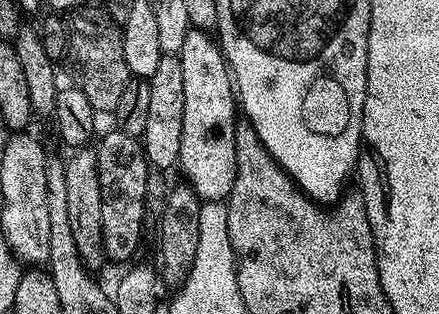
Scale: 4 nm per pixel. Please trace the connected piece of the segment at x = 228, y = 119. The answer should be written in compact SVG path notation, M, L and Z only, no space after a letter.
M190 28L178 55L182 64L182 97L186 104L182 108L182 148L179 169L184 169L187 185L191 186L201 200L219 202L227 199L236 179L236 141L234 132L238 121L238 95L234 79L228 69L228 60L217 39L207 30Z

